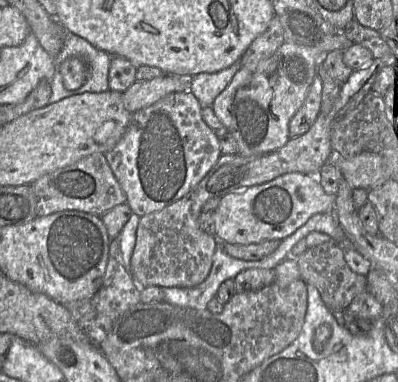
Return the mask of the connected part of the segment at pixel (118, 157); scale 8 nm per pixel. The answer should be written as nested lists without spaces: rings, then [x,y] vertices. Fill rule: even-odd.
[[[191,92],[170,93],[132,114],[122,138],[105,153],[132,213],[140,217],[176,202],[217,163],[222,155],[219,138],[203,121],[201,110],[199,101]]]

